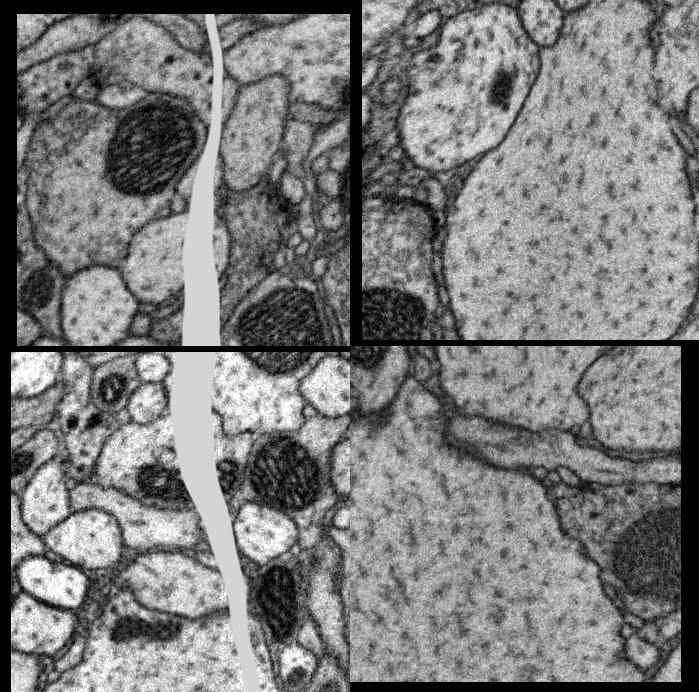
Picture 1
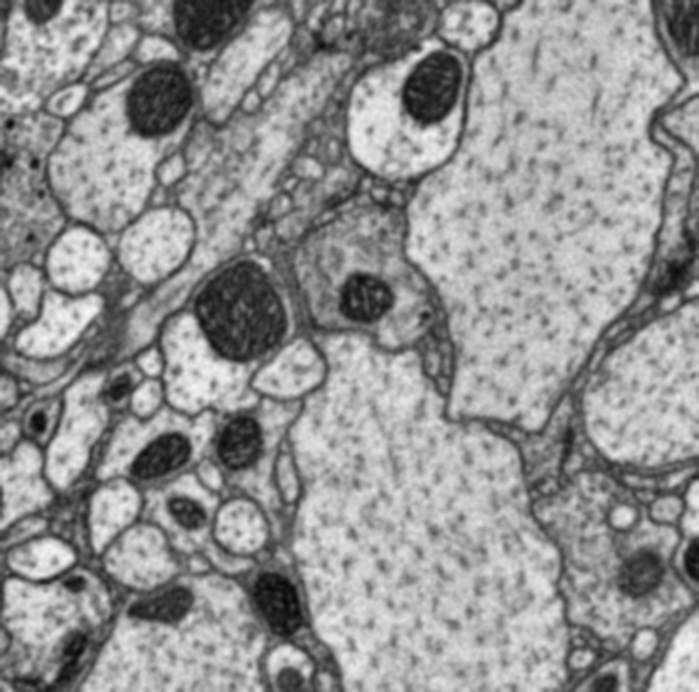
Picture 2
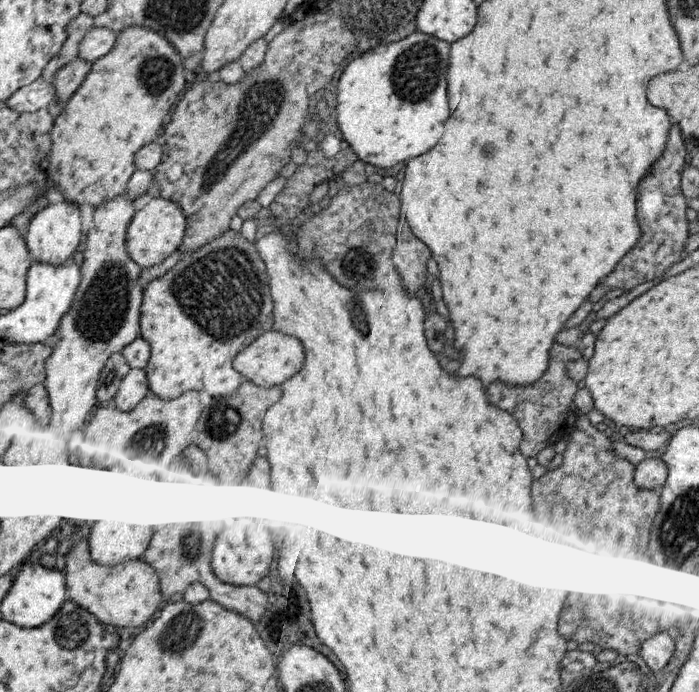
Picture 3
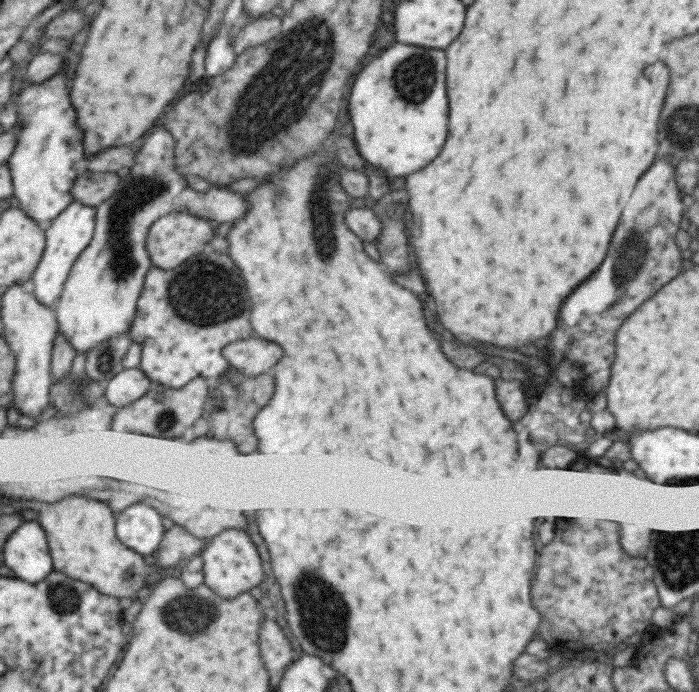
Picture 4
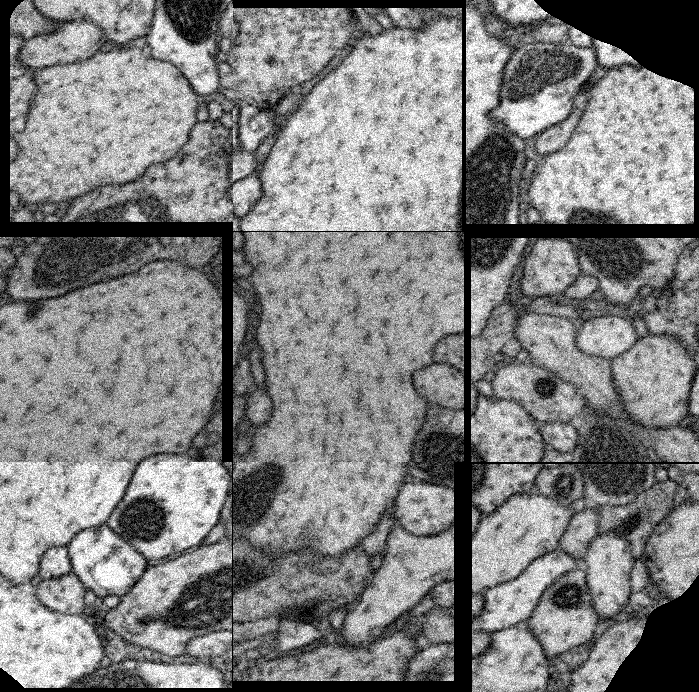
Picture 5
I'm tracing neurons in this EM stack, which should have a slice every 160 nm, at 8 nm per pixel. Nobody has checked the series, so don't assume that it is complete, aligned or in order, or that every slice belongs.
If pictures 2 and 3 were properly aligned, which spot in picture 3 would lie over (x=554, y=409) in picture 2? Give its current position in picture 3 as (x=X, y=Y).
(x=551, y=379)

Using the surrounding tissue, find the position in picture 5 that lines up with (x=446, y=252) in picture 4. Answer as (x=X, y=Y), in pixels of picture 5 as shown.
(x=202, y=372)

